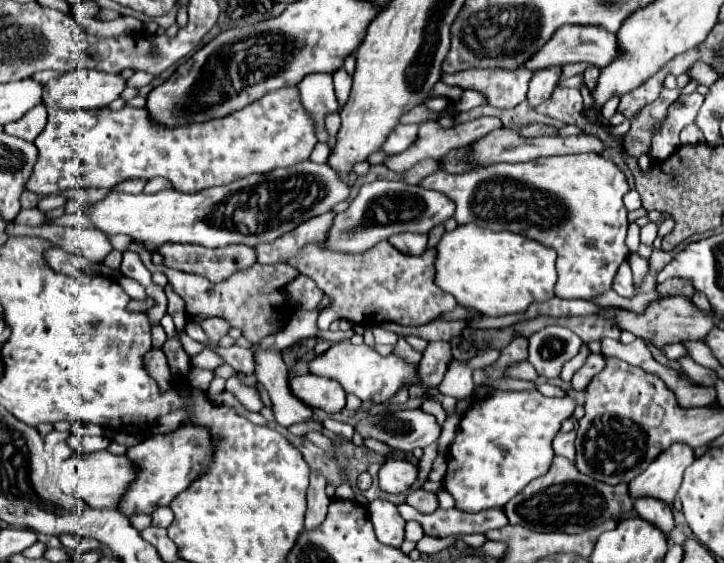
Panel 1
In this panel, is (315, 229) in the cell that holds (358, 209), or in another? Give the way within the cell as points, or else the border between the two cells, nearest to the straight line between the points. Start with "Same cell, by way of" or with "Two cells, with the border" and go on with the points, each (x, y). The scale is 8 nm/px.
Two cells, with the border (335, 215), (332, 225), (330, 225), (324, 237), (324, 245), (330, 251), (350, 255), (364, 254), (379, 242), (388, 241)

